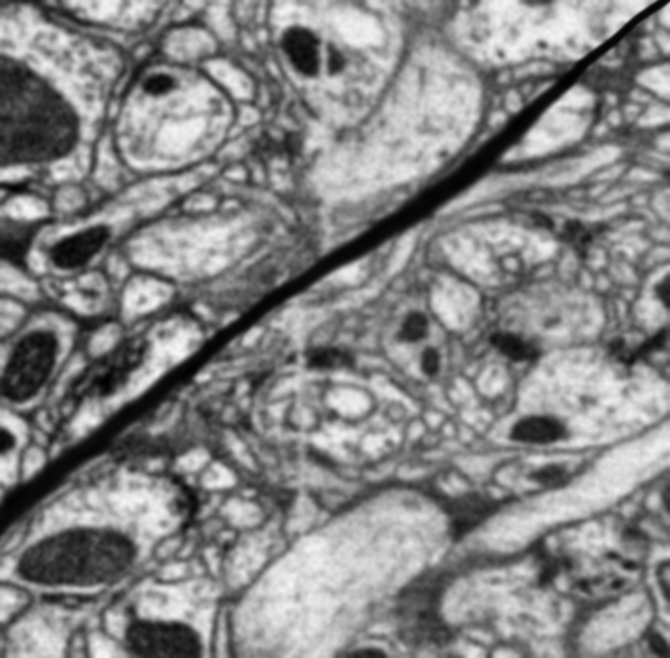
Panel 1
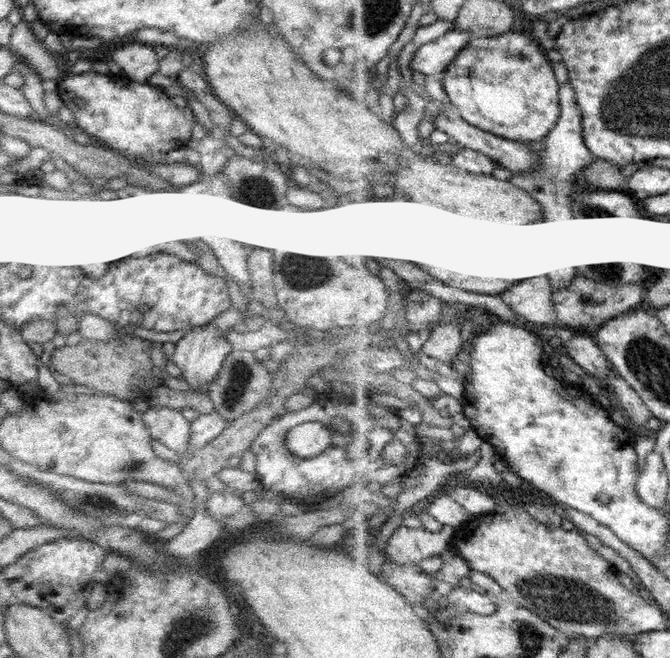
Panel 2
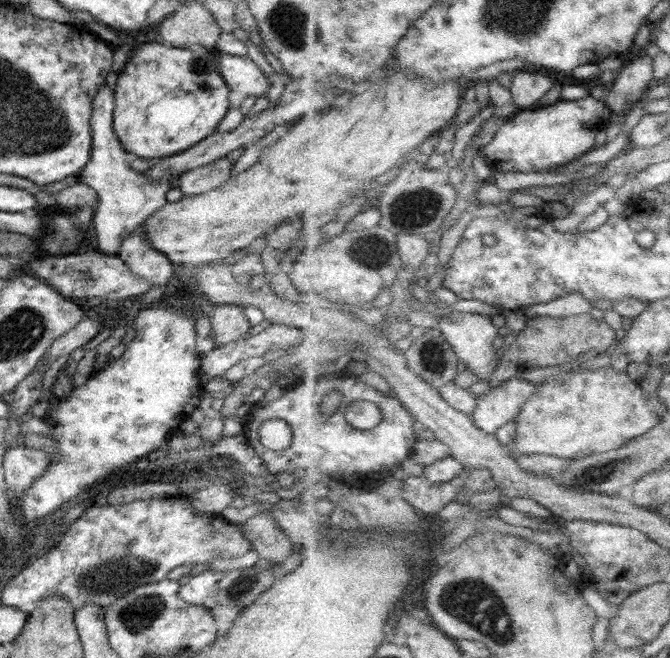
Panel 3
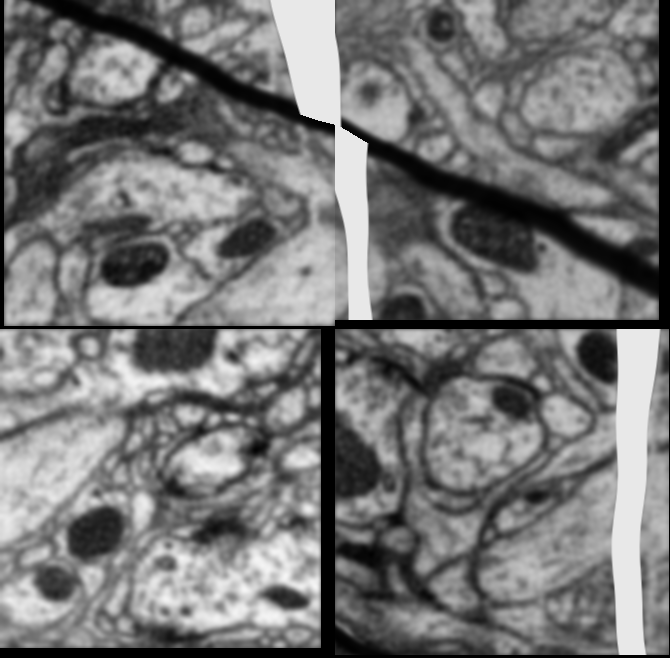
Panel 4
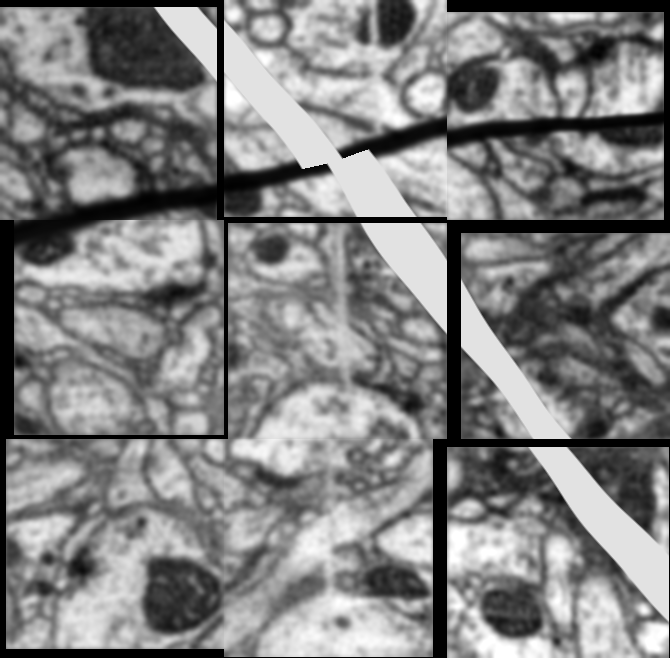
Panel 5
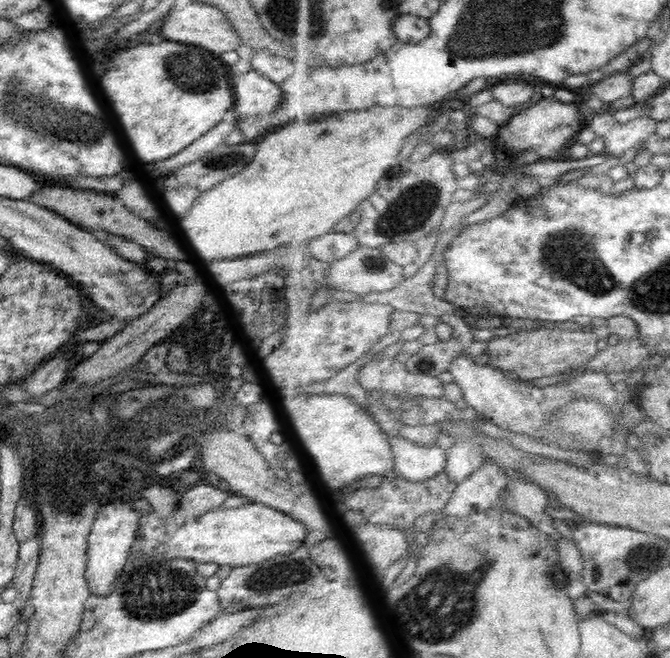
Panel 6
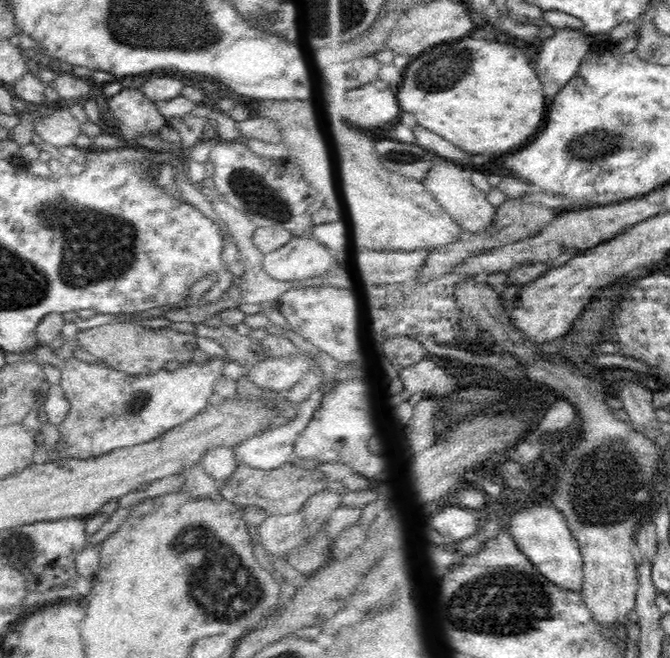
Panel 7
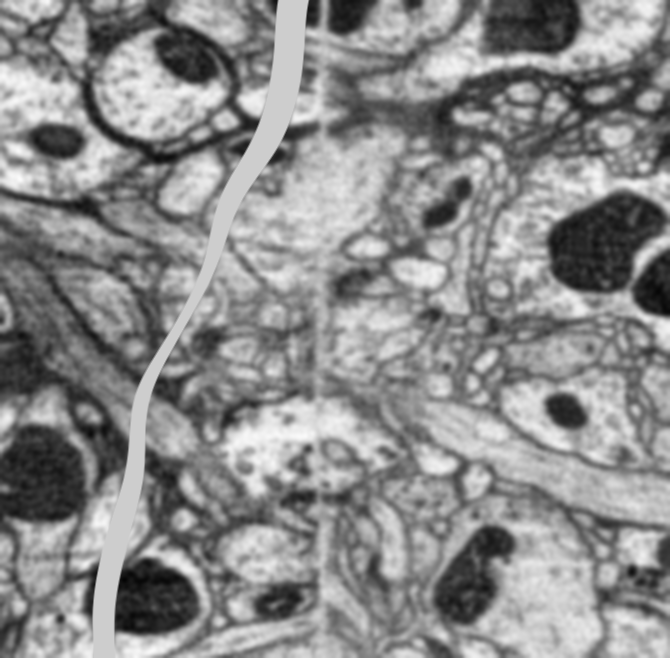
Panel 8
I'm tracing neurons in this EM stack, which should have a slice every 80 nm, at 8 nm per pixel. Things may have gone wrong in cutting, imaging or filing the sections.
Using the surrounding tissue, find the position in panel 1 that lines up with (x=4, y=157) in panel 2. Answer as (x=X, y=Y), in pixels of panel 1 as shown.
(x=655, y=173)

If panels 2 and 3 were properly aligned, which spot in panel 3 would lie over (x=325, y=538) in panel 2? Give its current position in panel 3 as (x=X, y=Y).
(x=344, y=518)

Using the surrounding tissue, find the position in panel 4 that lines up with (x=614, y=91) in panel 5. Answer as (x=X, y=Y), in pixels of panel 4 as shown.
(x=371, y=410)

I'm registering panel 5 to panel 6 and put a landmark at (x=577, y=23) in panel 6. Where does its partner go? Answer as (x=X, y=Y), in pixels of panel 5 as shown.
(x=72, y=53)

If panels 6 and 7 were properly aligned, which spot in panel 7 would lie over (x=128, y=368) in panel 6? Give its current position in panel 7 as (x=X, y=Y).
(x=542, y=381)

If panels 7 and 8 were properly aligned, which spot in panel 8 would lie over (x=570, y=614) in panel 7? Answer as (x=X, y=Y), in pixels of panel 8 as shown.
(x=75, y=608)

